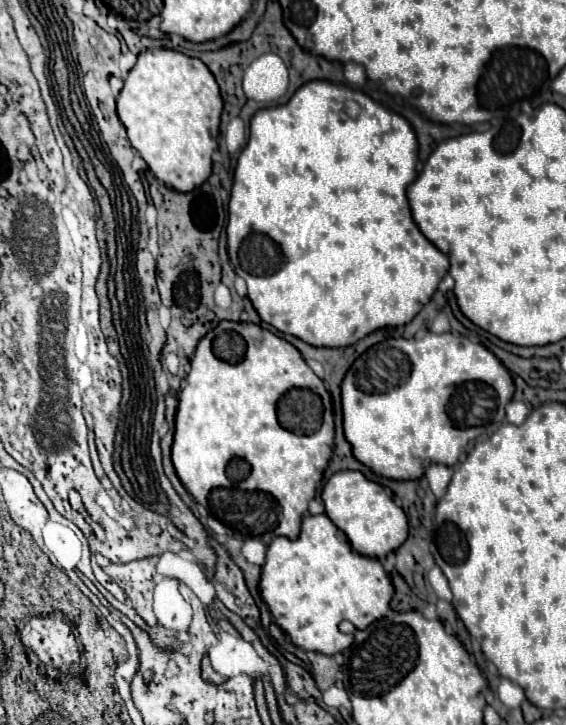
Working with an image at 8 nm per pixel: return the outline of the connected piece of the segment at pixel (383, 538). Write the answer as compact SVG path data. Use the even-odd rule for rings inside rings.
M358 471L334 473L322 489L322 501L330 521L346 535L352 549L364 557L382 561L388 553L396 551L408 537L408 519L404 511L394 503L384 487L368 481Z

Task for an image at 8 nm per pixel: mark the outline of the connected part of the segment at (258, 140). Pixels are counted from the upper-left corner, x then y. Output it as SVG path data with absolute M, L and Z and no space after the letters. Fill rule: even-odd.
M310 81L302 85L288 103L280 107L262 109L252 117L248 143L242 149L234 169L234 183L230 191L230 203L228 203L226 239L228 239L230 263L234 265L236 275L246 281L248 299L252 301L262 321L314 347L348 347L378 329L400 327L414 319L414 315L430 301L432 293L436 291L440 279L446 275L450 265L448 257L440 253L420 233L420 229L416 227L410 215L406 187L416 179L416 159L418 159L416 135L404 117L386 111L382 105L374 103L370 97L366 97L360 91L352 91L344 85L332 85L330 81ZM348 99L360 105L360 115L354 119L348 117L344 111L344 103Z

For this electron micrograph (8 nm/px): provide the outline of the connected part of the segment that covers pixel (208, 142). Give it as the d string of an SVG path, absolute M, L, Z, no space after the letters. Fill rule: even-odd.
M158 49L154 53L142 51L138 55L136 67L128 73L120 97L116 101L118 119L126 127L128 141L132 143L132 147L142 155L148 169L160 183L180 193L194 191L208 179L212 171L212 153L218 147L216 137L223 108L224 101L208 67L200 59L186 57L172 49Z

